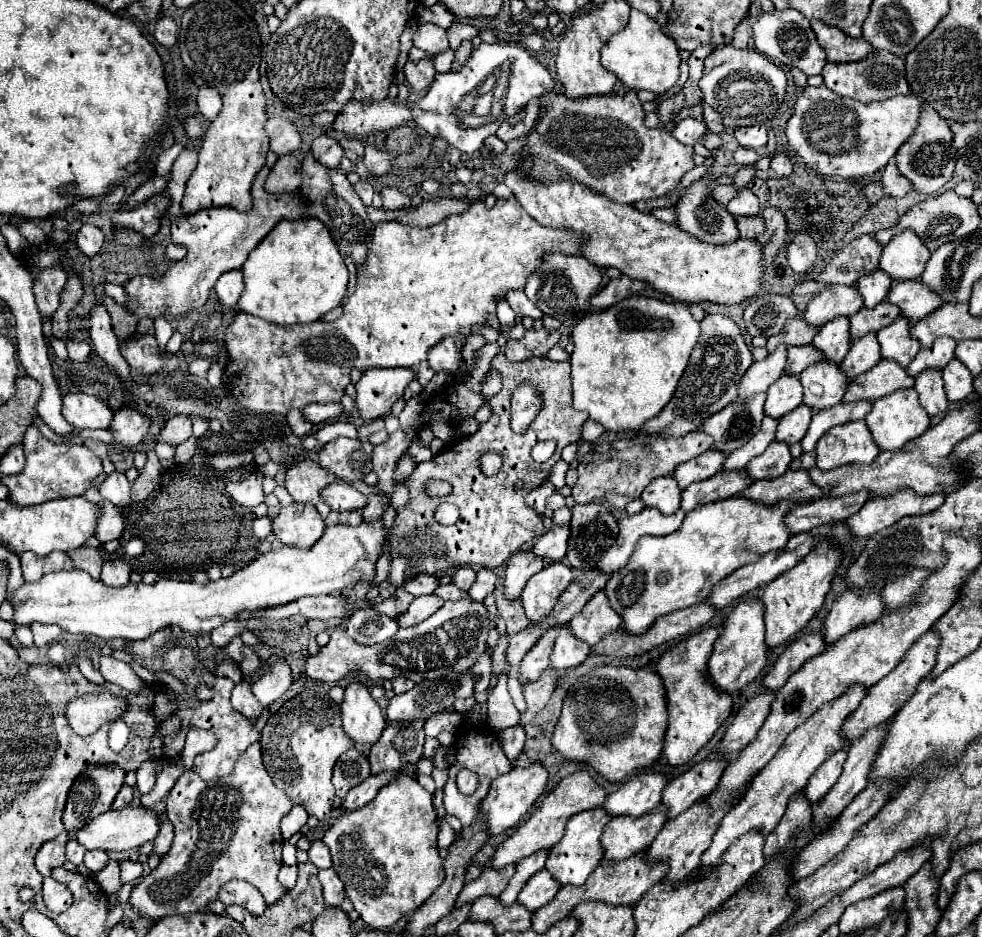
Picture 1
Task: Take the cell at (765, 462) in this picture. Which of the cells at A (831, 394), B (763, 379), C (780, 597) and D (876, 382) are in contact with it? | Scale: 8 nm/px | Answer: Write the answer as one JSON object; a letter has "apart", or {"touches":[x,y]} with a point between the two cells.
{"A":"apart","B":"apart","C":"apart","D":"apart"}

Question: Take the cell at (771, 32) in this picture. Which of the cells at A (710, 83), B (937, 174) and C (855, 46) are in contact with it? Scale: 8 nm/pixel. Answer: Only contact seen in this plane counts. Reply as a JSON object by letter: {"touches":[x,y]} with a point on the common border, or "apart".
{"A":{"touches":[769,58]},"B":"apart","C":{"touches":[818,41]}}

